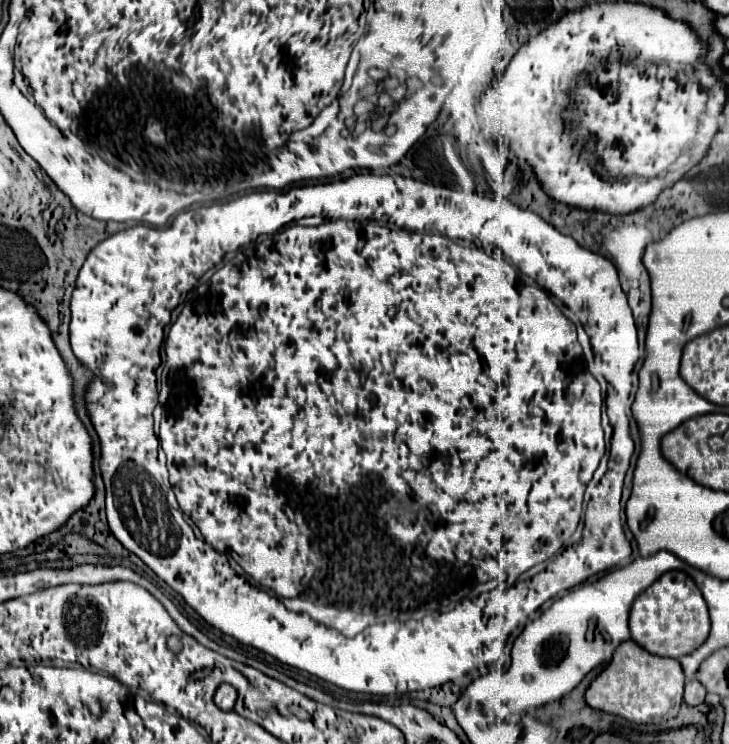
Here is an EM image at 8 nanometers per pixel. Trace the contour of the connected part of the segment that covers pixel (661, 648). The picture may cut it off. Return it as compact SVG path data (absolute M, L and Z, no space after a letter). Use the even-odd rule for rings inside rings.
M668 571L656 579L630 609L630 633L640 647L654 655L680 659L696 651L710 633L710 615L694 579L684 571Z

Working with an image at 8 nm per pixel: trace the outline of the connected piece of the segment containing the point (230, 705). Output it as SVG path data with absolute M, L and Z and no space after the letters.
M222 683L222 685L218 687L218 691L216 691L214 701L216 701L216 705L218 705L220 709L230 711L230 709L234 709L236 697L238 697L238 691L236 691L230 683Z

